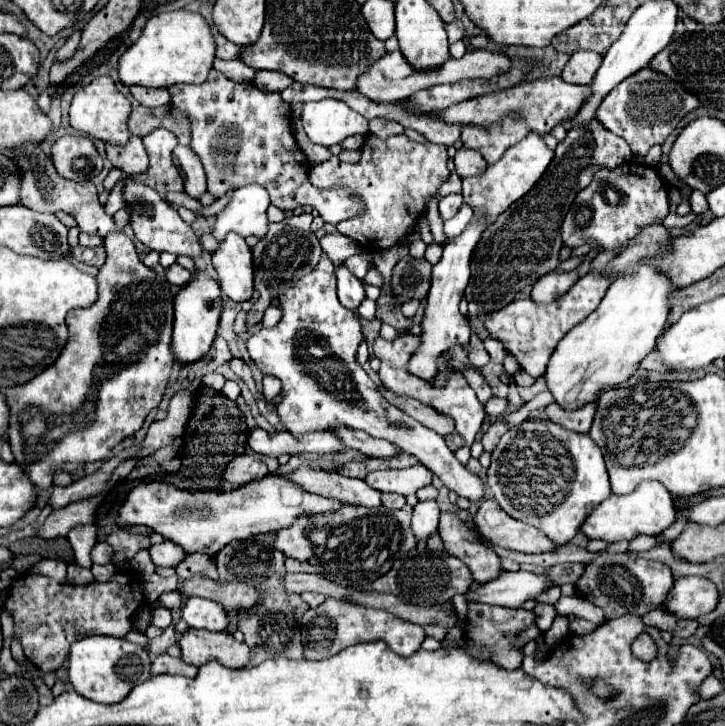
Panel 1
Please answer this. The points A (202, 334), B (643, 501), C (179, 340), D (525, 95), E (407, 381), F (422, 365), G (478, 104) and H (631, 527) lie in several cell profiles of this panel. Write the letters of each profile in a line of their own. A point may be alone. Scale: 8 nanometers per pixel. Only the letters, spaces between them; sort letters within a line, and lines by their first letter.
A C
B H
D G
E
F

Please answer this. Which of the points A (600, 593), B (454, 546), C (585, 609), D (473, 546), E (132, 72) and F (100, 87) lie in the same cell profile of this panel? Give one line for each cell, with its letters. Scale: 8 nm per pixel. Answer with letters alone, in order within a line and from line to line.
A
B D
C
E
F

